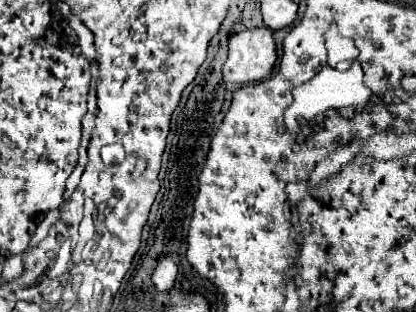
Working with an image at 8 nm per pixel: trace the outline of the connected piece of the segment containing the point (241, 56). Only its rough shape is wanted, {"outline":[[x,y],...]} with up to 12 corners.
{"outline":[[273,31],[229,39],[225,83],[269,77],[277,59]]}

